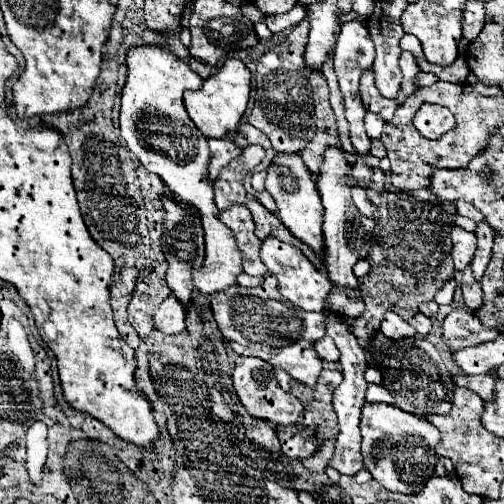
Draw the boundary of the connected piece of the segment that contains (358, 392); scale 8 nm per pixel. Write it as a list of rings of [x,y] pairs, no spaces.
[[[324,313],[326,317],[326,335],[334,339],[336,347],[340,349],[340,365],[342,365],[342,375],[344,381],[338,385],[334,391],[334,409],[338,415],[338,437],[336,437],[336,447],[334,447],[334,457],[330,461],[330,467],[338,469],[344,475],[356,475],[364,463],[360,455],[360,411],[364,405],[364,393],[366,393],[366,379],[364,379],[364,369],[366,369],[366,359],[364,351],[358,345],[358,339],[350,333],[350,321],[334,315],[334,313]]]

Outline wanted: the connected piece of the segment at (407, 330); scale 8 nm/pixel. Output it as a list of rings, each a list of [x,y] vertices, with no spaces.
[[[386,311],[380,331],[386,339],[392,339],[392,341],[400,341],[400,339],[406,339],[406,337],[416,337],[416,329],[394,311]]]

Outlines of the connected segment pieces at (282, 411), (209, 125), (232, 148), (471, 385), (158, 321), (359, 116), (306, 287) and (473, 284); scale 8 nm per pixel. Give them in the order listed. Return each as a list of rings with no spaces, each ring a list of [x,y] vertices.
[[[238,357],[236,359],[234,369],[232,369],[232,385],[234,385],[234,391],[240,403],[246,407],[246,411],[254,419],[260,419],[260,421],[266,421],[278,427],[278,425],[292,425],[302,413],[302,403],[294,395],[280,389],[278,381],[274,379],[270,363],[258,357]]]
[[[228,57],[222,67],[210,75],[198,91],[186,91],[184,93],[184,105],[188,109],[190,119],[196,123],[196,127],[204,133],[204,137],[232,137],[238,129],[238,123],[246,111],[248,97],[250,97],[250,71],[240,59]]]
[[[208,139],[208,145],[210,145],[210,165],[208,165],[208,177],[210,181],[214,183],[220,169],[224,165],[228,165],[232,159],[236,159],[242,149],[238,149],[238,145],[232,141],[232,139],[222,139],[222,141],[214,141],[214,139]]]
[[[462,375],[456,379],[456,385],[466,387],[466,389],[478,393],[482,399],[490,401],[492,389],[494,389],[494,377],[490,377],[490,375]]]
[[[170,295],[158,307],[158,311],[154,315],[154,325],[162,333],[176,335],[176,333],[182,333],[186,329],[184,315],[186,315],[186,309],[182,307],[182,303],[174,295]]]
[[[350,21],[350,23],[344,23],[342,25],[342,31],[338,35],[338,41],[336,41],[336,49],[334,49],[334,71],[338,75],[338,85],[340,85],[340,91],[342,91],[342,97],[344,97],[344,115],[350,123],[350,141],[352,145],[356,147],[358,151],[358,163],[354,165],[352,169],[352,175],[360,181],[360,183],[366,183],[372,179],[372,169],[368,165],[362,163],[360,155],[368,155],[370,153],[370,139],[364,131],[364,115],[366,115],[366,109],[360,101],[360,93],[358,93],[358,81],[360,81],[360,75],[362,71],[370,69],[374,63],[374,43],[370,39],[370,33],[368,29],[358,23],[358,21]]]
[[[266,237],[262,241],[262,249],[260,249],[260,257],[264,261],[264,265],[278,277],[278,289],[282,293],[284,299],[288,299],[292,305],[304,309],[304,311],[324,311],[324,301],[326,295],[332,289],[332,283],[328,281],[326,273],[318,271],[300,249],[286,245],[282,241],[278,241],[276,237]]]
[[[466,267],[464,273],[462,273],[462,295],[464,295],[464,303],[468,309],[476,311],[480,305],[482,305],[482,289],[480,289],[480,283],[472,277],[472,269]]]

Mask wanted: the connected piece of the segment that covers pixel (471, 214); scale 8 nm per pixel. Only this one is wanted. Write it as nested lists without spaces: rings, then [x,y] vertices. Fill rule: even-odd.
[[[456,201],[456,207],[458,207],[458,213],[460,213],[462,217],[474,219],[476,223],[484,219],[484,217],[482,217],[482,213],[480,213],[478,209],[474,209],[474,205],[470,205],[470,203],[466,203],[466,201]]]

